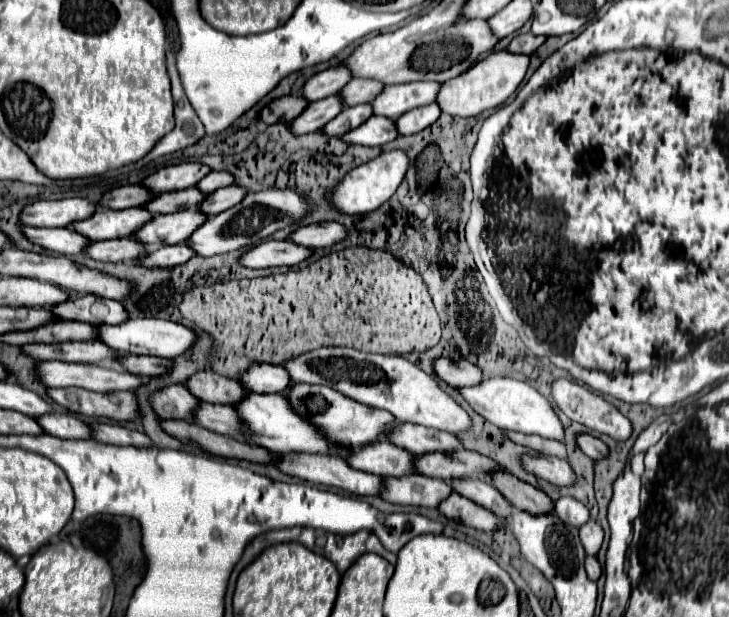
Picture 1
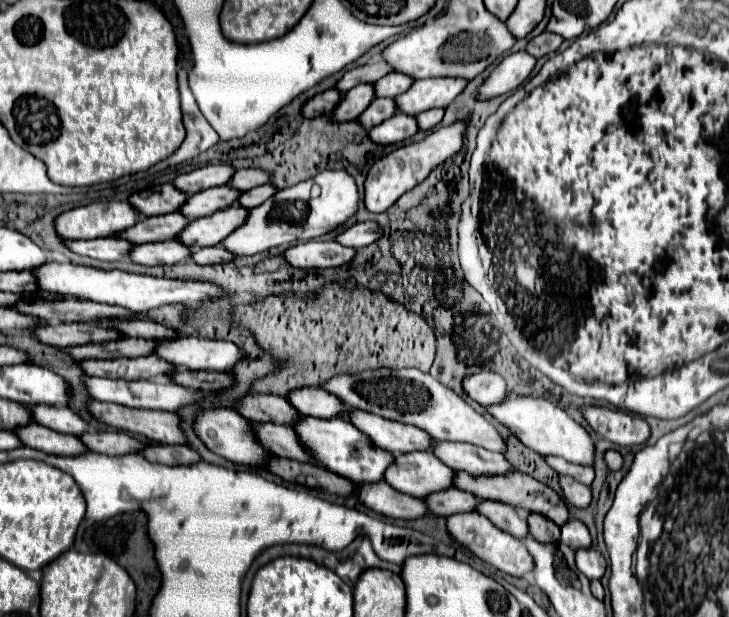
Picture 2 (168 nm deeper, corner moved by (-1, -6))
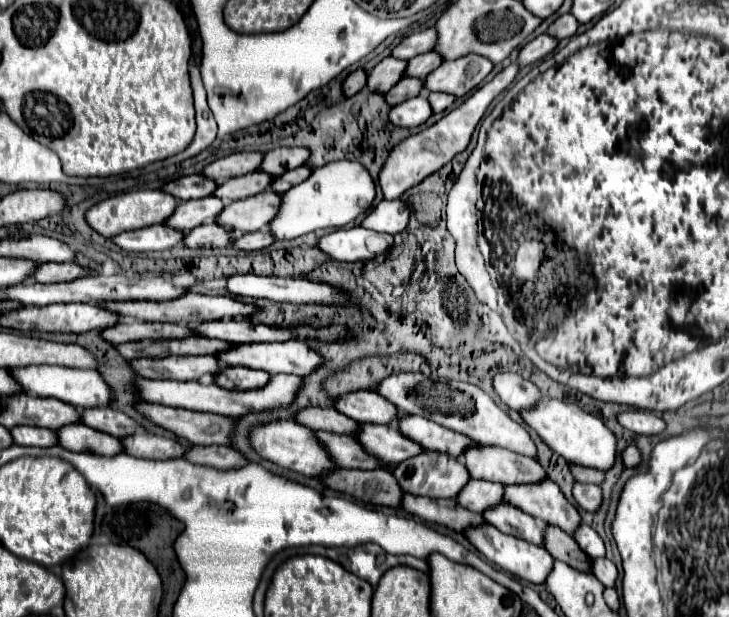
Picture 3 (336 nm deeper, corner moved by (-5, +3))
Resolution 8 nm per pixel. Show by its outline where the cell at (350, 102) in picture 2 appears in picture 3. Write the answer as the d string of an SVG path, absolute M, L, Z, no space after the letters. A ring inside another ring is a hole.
M385 57L383 61L379 61L369 73L367 73L367 87L369 91L379 91L379 93L387 93L401 77L405 71L407 61L399 61L393 57Z

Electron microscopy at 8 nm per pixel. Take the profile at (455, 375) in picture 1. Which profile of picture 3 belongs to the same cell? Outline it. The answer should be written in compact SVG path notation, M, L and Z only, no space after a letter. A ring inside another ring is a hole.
M497 373L493 377L493 389L499 399L513 411L529 409L539 401L537 387L515 373Z

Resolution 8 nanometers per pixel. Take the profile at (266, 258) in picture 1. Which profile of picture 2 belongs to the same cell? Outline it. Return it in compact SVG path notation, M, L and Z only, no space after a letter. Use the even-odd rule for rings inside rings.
M311 240L289 248L283 256L295 268L337 268L349 264L357 256L357 250L335 240Z

